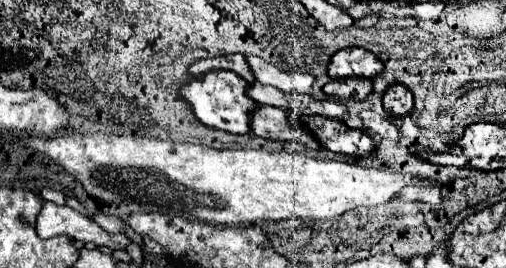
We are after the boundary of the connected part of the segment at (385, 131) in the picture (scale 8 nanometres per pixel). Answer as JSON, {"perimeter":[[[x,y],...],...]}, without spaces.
{"perimeter":[[[365,109],[365,111],[361,111],[359,115],[361,115],[361,119],[363,119],[363,123],[365,123],[365,127],[367,127],[369,131],[373,131],[373,133],[377,133],[377,135],[381,135],[381,137],[393,139],[393,141],[399,139],[397,127],[395,127],[391,121],[387,121],[385,117],[381,117],[379,113],[375,113],[375,111],[371,111],[371,109]]]}

